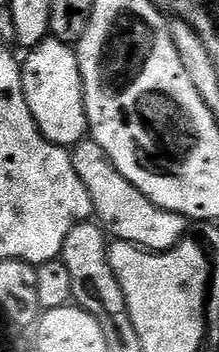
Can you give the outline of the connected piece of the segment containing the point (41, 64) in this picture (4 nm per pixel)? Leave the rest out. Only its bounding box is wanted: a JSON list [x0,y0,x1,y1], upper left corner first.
[21,37,188,252]

